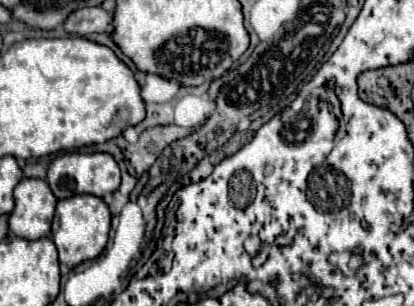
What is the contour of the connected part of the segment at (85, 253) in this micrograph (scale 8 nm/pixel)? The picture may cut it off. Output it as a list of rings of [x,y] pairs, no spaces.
[[[74,194],[56,204],[56,214],[52,220],[52,242],[58,248],[58,258],[62,264],[74,268],[80,262],[96,258],[106,242],[110,232],[110,210],[106,202],[92,194]]]

